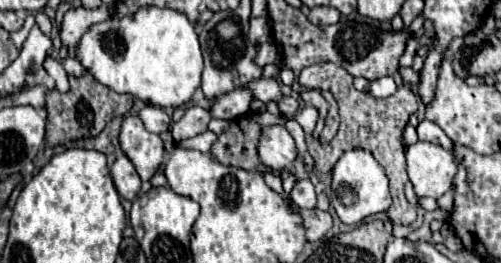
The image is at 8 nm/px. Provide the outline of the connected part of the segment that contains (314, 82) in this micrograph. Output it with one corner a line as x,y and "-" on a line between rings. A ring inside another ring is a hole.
316,63
306,67
300,73
300,85
306,89
328,89
340,107
340,129
332,141
320,143
318,135
314,135
312,143
308,143
310,139
306,139
308,153
314,157
316,169
320,173
330,173
336,161
342,157
342,153
350,149
368,149
376,157
376,161
380,161
390,181
392,205
388,209
388,217
392,219
392,223
410,225
416,219
416,207
412,207
404,195
404,183
408,181
408,175
406,175
406,149
402,141
402,129
406,127
408,117
416,113
418,97
410,91
410,87
402,85
394,95
386,99
372,99
366,93
356,91
352,85
352,75
344,71
340,65
332,63

